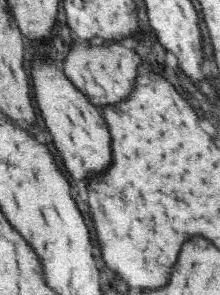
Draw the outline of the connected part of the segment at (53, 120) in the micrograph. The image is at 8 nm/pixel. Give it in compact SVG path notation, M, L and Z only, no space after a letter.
M40 54L35 57L32 75L45 127L53 137L53 145L63 161L65 171L77 181L87 181L89 177L101 175L111 163L111 137L97 107L67 79L61 64L51 61L51 58L42 58Z

